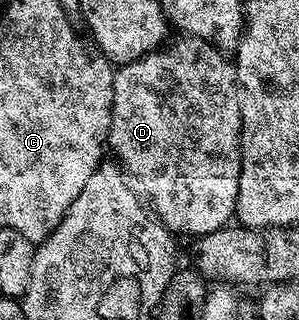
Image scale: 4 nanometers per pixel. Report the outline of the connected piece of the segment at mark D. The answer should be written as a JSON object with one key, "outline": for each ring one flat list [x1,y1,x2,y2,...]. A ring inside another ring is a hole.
{"outline":[[180,37,177,43,169,42,159,51,151,51,138,61,125,63,115,68,112,77,112,120,108,130,107,146,118,160,121,167,137,184,144,186,143,194,148,194,147,202,152,202,151,210,155,218,159,219,169,231,189,231,192,237,209,235,220,227,229,226,236,214,236,202,238,201,238,179,240,177,240,106,238,105,238,93,236,92,236,69,233,60,225,52,219,51,212,43,205,39]]}

